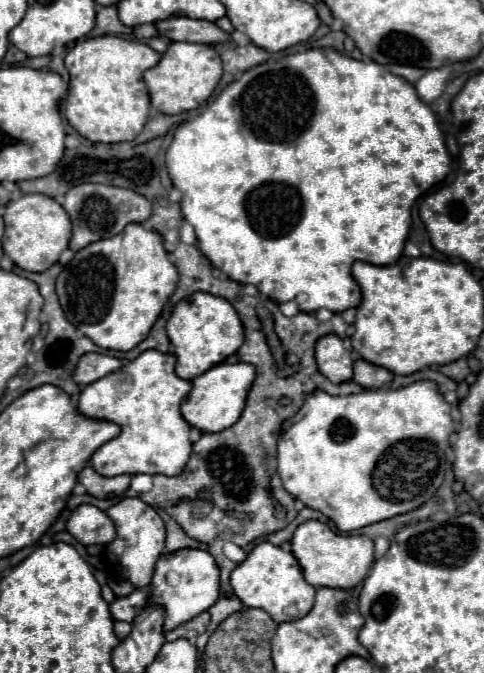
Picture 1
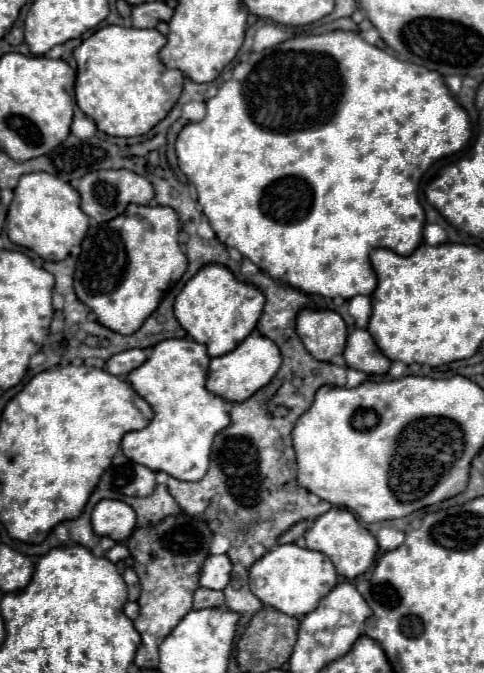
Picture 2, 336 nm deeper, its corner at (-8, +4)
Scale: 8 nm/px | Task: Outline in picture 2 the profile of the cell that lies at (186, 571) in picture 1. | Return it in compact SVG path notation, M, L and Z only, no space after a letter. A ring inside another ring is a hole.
M208 556L204 560L202 572L200 572L200 588L210 588L210 590L224 590L224 586L230 580L230 558L228 556Z

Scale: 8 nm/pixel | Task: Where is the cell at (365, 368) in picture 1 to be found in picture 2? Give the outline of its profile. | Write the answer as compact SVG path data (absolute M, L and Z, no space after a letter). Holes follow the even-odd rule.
M358 328L348 336L344 360L348 368L376 376L386 374L392 364L388 358L384 358L384 354L380 354L380 348L376 346L376 342L372 342L368 330L358 330Z

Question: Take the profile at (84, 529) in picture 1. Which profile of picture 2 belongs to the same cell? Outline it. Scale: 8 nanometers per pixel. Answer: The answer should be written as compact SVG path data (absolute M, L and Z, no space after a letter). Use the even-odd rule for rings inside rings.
M100 500L92 512L92 528L98 536L108 536L116 542L126 540L136 524L134 510L120 500Z

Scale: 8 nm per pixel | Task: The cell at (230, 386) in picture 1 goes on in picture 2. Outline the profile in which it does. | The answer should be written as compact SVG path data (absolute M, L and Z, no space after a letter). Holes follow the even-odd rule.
M250 334L242 344L238 344L236 350L210 360L206 388L212 394L216 394L228 402L244 402L250 398L250 394L256 394L262 386L266 386L272 380L272 376L278 372L280 364L282 364L282 356L280 356L278 346L272 340L268 340L266 336Z

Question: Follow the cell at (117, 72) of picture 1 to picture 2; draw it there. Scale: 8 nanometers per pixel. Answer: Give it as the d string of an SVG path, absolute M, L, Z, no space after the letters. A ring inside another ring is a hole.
M106 26L74 50L78 64L76 104L96 122L98 130L108 136L142 136L166 118L180 98L184 76L160 62L158 52L164 44L166 36L158 30Z

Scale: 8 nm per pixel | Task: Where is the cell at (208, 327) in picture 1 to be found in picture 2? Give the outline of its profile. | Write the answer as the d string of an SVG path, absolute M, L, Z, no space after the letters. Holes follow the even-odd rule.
M208 264L186 282L176 296L174 314L180 326L200 344L208 348L208 356L224 356L232 352L246 336L252 334L264 308L264 294L252 284L238 282L234 274L220 264Z

